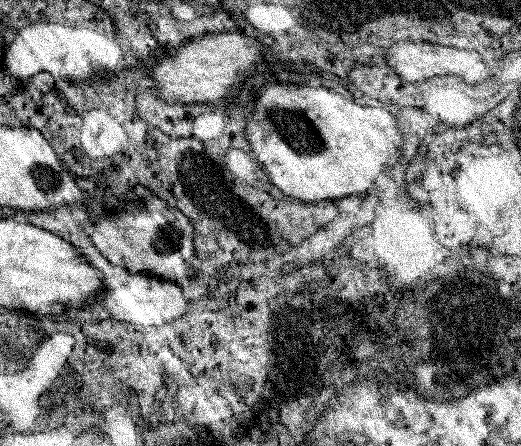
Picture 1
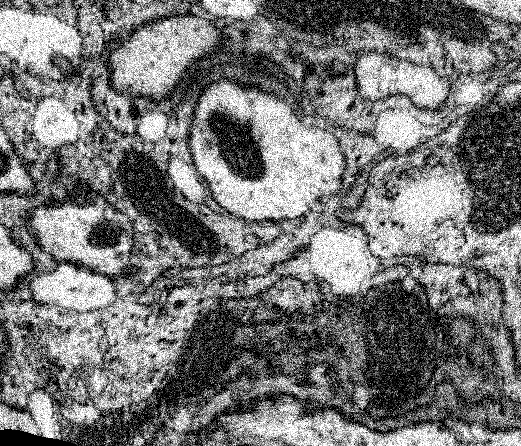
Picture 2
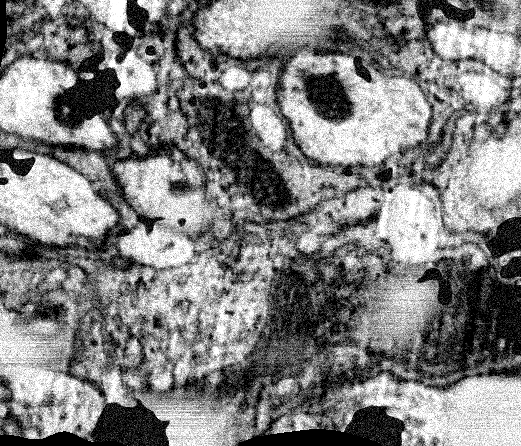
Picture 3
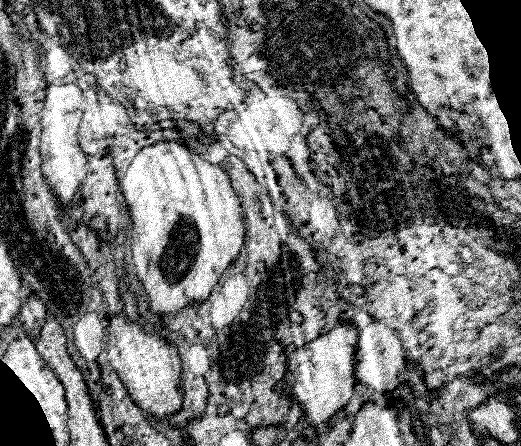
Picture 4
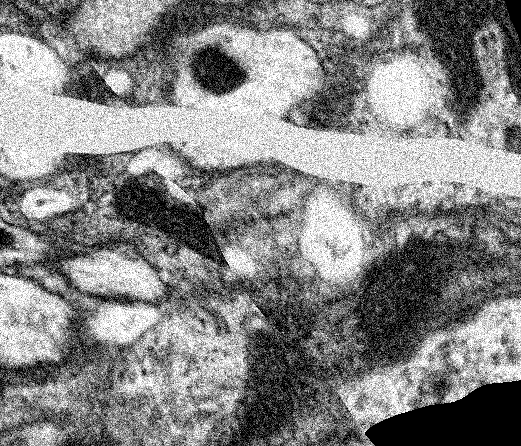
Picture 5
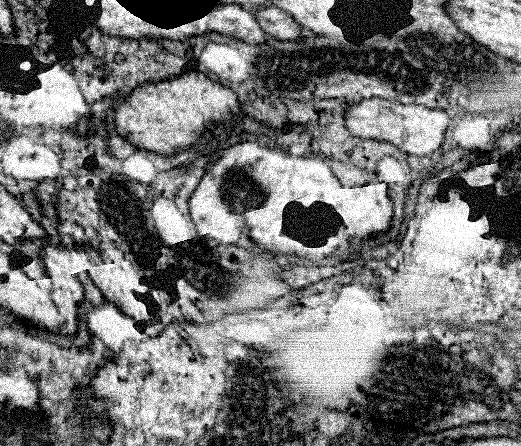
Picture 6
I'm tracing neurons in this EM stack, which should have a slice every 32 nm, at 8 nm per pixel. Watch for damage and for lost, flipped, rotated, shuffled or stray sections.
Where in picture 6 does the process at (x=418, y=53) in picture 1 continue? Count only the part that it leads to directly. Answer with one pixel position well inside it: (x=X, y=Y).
(x=414, y=129)

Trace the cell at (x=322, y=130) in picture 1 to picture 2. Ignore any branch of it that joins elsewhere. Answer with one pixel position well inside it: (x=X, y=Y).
(x=258, y=171)

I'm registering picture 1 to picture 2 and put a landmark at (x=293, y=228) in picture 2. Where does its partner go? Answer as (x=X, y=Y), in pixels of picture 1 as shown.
(x=355, y=208)

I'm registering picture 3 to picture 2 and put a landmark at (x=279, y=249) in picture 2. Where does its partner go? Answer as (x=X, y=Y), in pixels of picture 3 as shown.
(x=349, y=199)

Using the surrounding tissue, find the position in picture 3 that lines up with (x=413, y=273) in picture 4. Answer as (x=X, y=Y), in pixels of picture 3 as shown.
(x=224, y=300)

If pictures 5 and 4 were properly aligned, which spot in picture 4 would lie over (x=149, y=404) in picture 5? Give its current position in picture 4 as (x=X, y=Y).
(x=463, y=312)

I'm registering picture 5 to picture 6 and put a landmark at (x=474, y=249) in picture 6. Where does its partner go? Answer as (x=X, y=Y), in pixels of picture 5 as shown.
(x=428, y=101)

